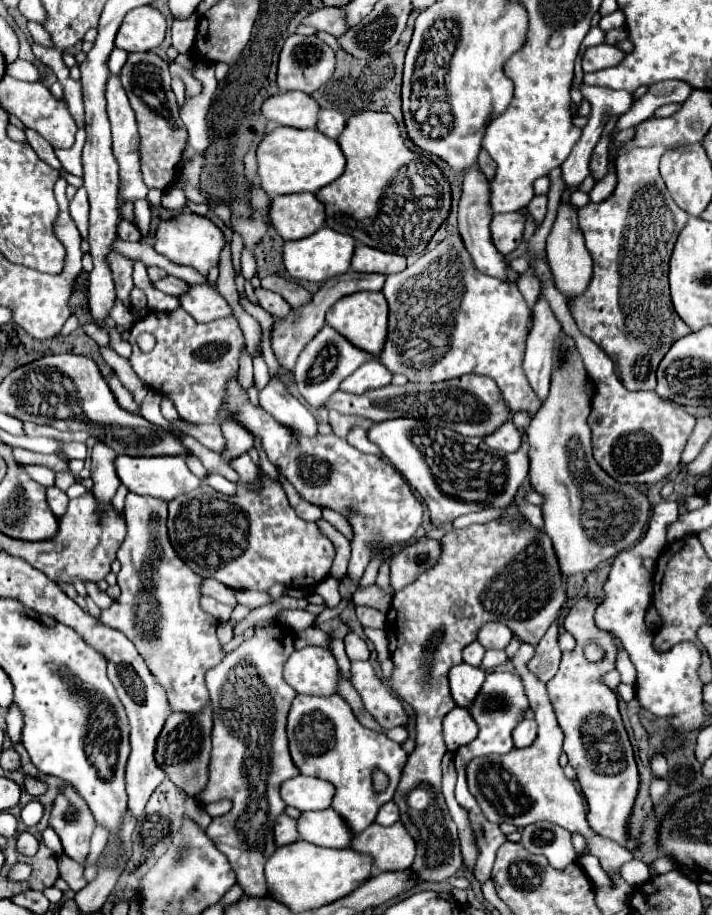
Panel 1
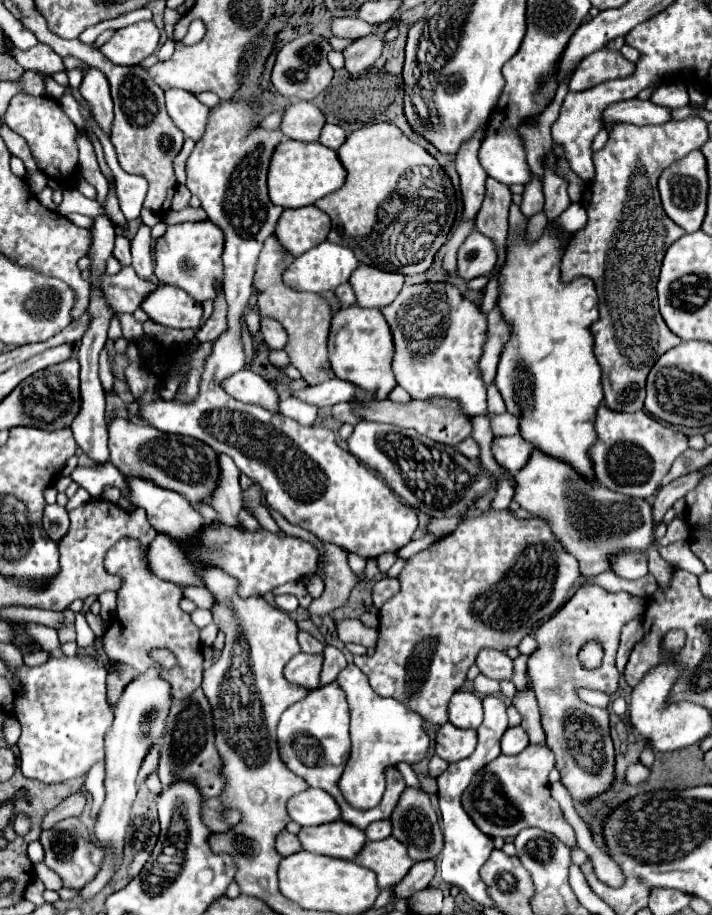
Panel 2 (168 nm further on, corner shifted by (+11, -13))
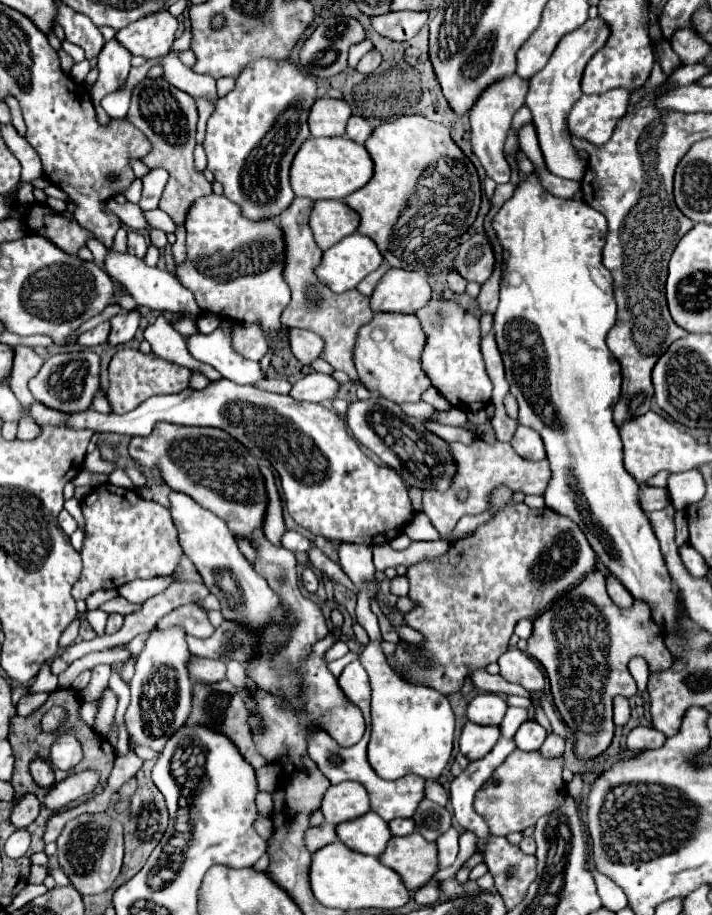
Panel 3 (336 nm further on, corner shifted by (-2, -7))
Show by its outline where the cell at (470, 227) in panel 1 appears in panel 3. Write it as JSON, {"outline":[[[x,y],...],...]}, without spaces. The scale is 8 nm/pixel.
{"outline":[[[511,74],[505,76],[497,82],[493,82],[491,86],[487,86],[481,96],[477,98],[477,102],[473,104],[473,108],[469,110],[469,120],[471,120],[471,146],[475,156],[481,160],[487,176],[491,176],[497,184],[505,184],[509,182],[511,176],[511,168],[503,156],[503,144],[507,138],[507,130],[511,128],[511,120],[513,114],[525,104],[525,94],[529,90],[529,80]]]}

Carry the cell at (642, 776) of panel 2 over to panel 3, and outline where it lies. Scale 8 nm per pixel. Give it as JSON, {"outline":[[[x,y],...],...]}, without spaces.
{"outline":[[[635,726],[627,736],[629,750],[643,750],[643,748],[661,748],[665,744],[665,736],[649,726]]]}

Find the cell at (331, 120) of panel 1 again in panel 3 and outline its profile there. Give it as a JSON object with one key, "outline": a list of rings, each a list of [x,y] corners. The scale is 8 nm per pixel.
{"outline":[[[351,116],[349,122],[347,122],[347,136],[353,140],[353,142],[359,142],[359,144],[365,144],[365,140],[371,136],[373,132],[373,126],[369,126],[369,122],[361,116]]]}

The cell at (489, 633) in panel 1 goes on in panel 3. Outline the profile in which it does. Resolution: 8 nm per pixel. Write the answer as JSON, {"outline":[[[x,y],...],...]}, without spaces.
{"outline":[[[513,648],[499,658],[501,676],[513,684],[521,684],[529,692],[539,692],[545,686],[545,674],[529,654]]]}

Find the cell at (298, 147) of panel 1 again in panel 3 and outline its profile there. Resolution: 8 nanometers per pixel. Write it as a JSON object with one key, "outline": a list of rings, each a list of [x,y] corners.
{"outline":[[[309,138],[291,166],[291,186],[297,196],[307,196],[313,200],[337,198],[343,200],[351,192],[363,188],[373,176],[373,160],[365,146],[353,140],[341,138]]]}

